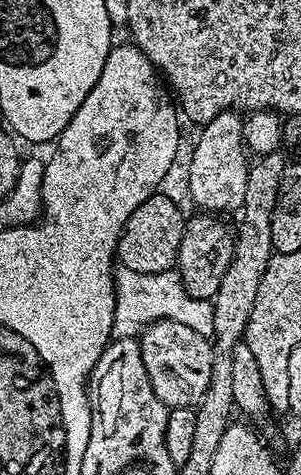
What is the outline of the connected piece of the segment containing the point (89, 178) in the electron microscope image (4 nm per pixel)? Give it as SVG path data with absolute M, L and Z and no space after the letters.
M121 43L114 44L107 55L107 63L103 63L103 72L101 72L99 79L95 82L95 87L91 87L91 95L87 95L87 99L83 99L83 103L79 107L79 111L75 111L71 123L67 123L67 127L62 131L60 137L57 138L55 142L57 150L50 155L49 162L45 165L45 170L39 173L40 200L42 197L45 201L53 201L54 223L52 222L52 224L54 226L93 225L91 240L102 251L116 250L120 233L124 231L124 224L127 223L127 219L131 218L131 213L148 197L156 194L162 188L160 187L161 180L173 169L173 160L176 159L177 148L181 145L181 129L177 126L177 117L179 118L178 106L175 104L170 90L163 84L156 67L151 63L151 59L147 59L147 55L143 55L143 51L132 43L126 43L126 45L121 45Z

